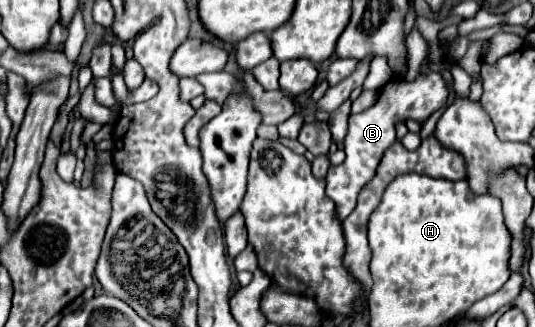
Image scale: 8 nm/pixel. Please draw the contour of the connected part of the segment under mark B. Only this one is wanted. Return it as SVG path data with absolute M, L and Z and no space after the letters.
M424 60L418 76L412 82L406 82L402 76L394 76L378 90L376 104L362 110L360 114L350 116L350 128L344 140L346 160L340 166L332 166L326 176L328 180L326 194L336 202L340 220L344 220L354 210L358 192L368 180L372 180L382 154L396 142L396 124L408 118L424 124L436 110L440 110L448 102L448 94L450 94L450 88L444 76L440 72L432 72L428 68L428 60Z

